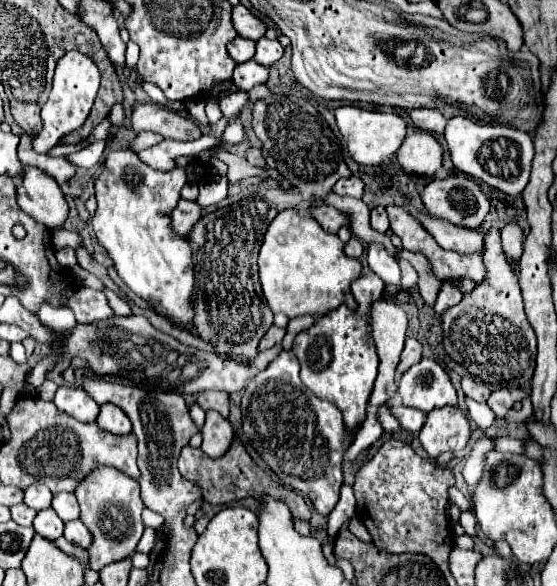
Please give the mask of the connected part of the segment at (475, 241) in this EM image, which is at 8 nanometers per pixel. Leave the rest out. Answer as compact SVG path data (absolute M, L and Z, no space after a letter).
M405 206L415 218L419 218L419 222L425 226L425 230L437 240L437 244L445 250L453 250L459 254L483 254L485 252L485 244L483 244L483 234L479 234L477 230L469 230L469 228L459 228L453 224L447 224L445 220L427 216L427 214L419 214L413 206Z

